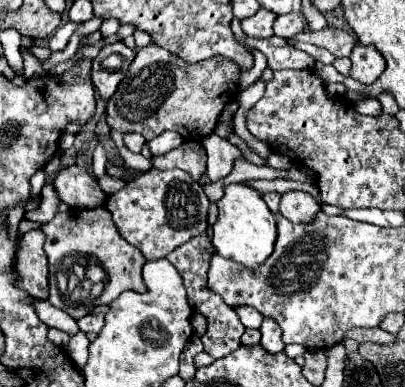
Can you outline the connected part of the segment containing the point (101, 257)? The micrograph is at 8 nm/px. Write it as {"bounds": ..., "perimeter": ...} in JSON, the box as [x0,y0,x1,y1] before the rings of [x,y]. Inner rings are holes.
{"bounds":[41,206,147,320],"perimeter":[[[101,206],[93,210],[59,212],[51,222],[43,224],[41,230],[47,236],[45,252],[49,258],[49,302],[75,320],[87,316],[95,306],[111,304],[111,300],[115,300],[125,290],[145,292],[141,268],[147,260],[143,260],[139,248],[127,244],[127,240],[121,238],[107,208]],[[89,258],[95,258],[97,264],[103,268],[103,280],[97,284],[87,278],[75,282],[75,266],[79,264],[85,268]]]}

